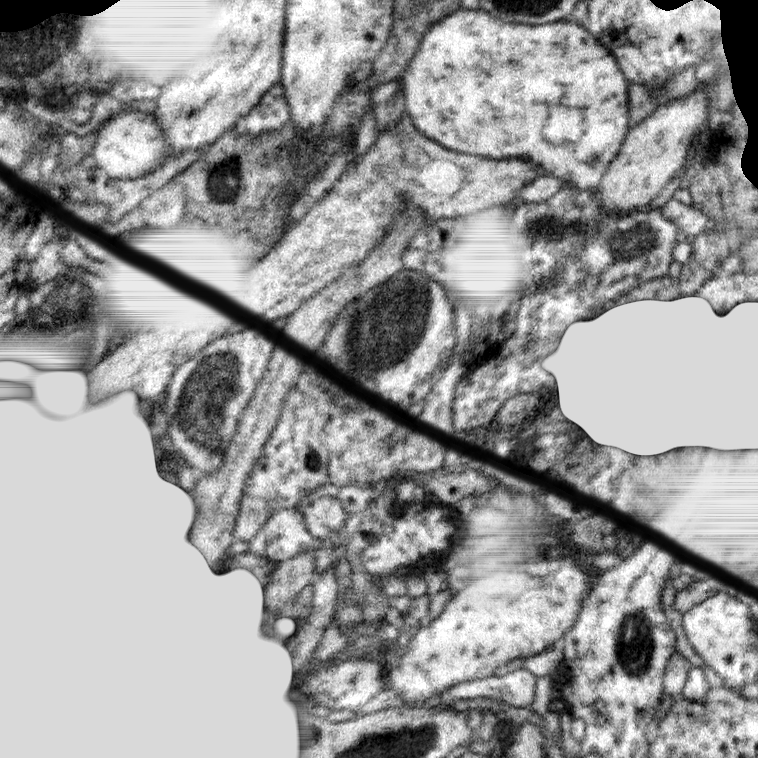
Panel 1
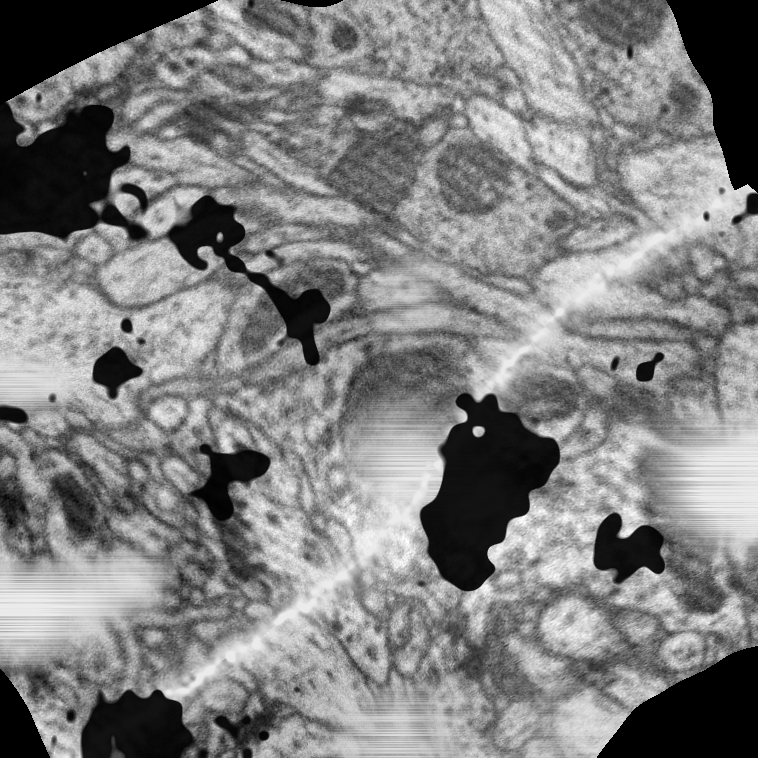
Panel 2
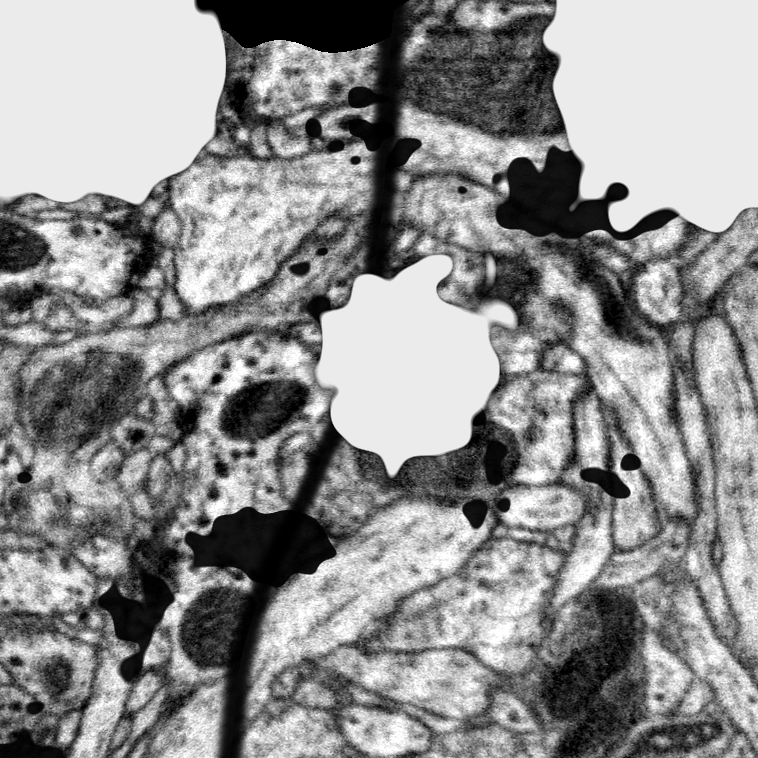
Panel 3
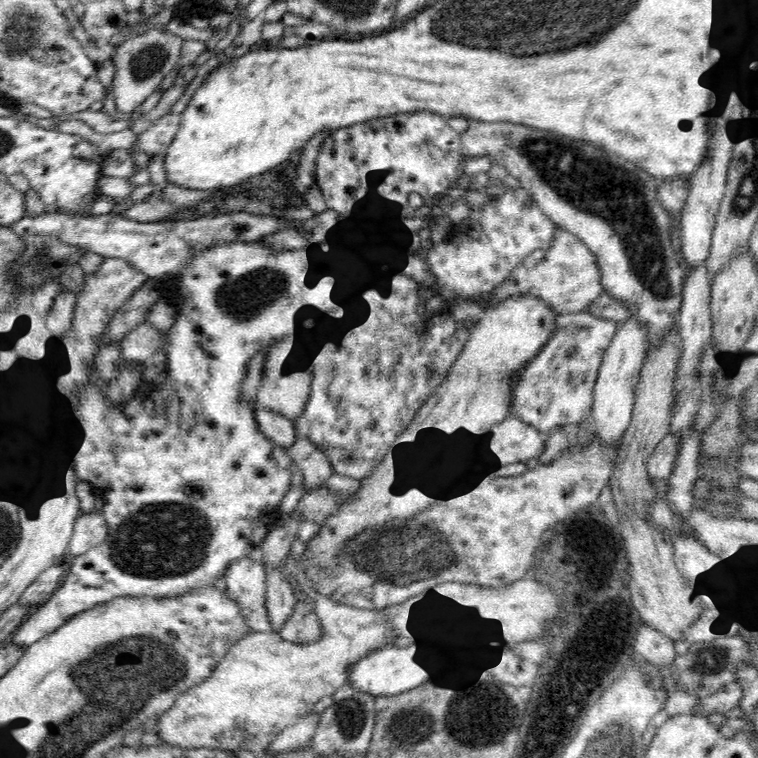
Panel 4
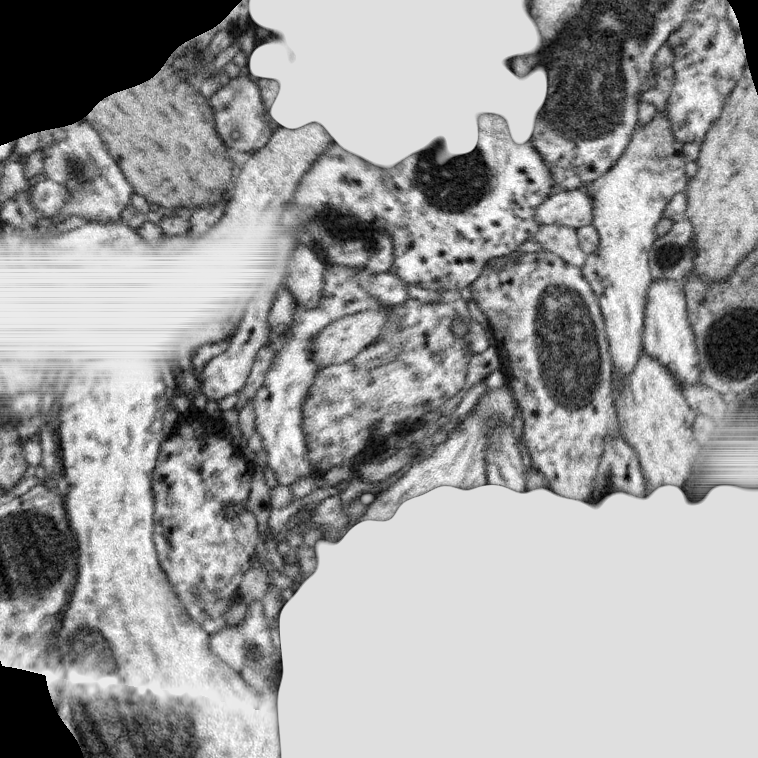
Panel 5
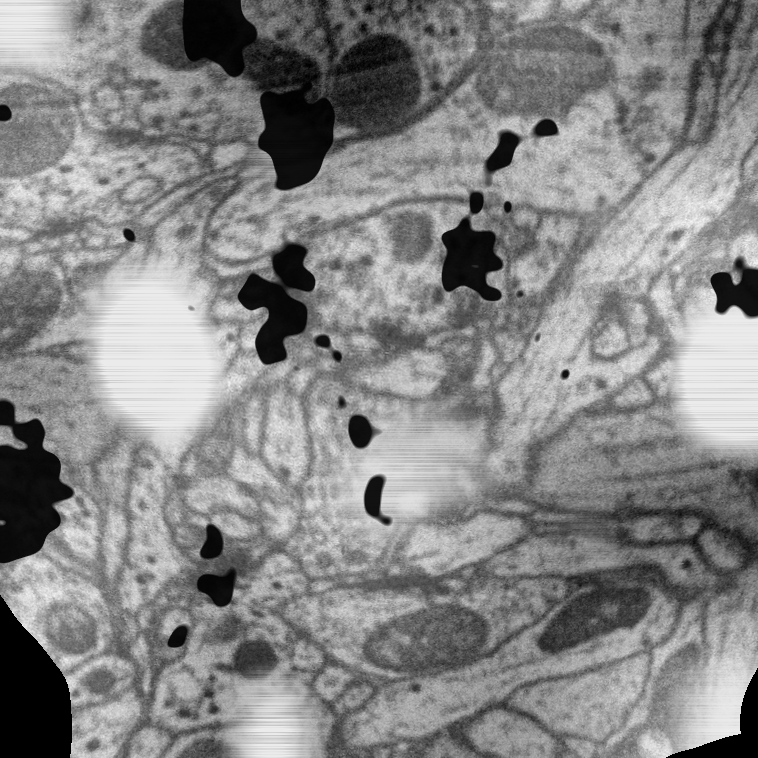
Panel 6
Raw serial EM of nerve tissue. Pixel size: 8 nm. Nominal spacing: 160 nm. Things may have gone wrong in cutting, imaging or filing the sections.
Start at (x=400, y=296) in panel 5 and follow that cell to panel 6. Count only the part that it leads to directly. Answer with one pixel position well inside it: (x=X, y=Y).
(x=201, y=495)

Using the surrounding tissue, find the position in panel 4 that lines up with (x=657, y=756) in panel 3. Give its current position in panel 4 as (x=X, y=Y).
(x=638, y=686)

